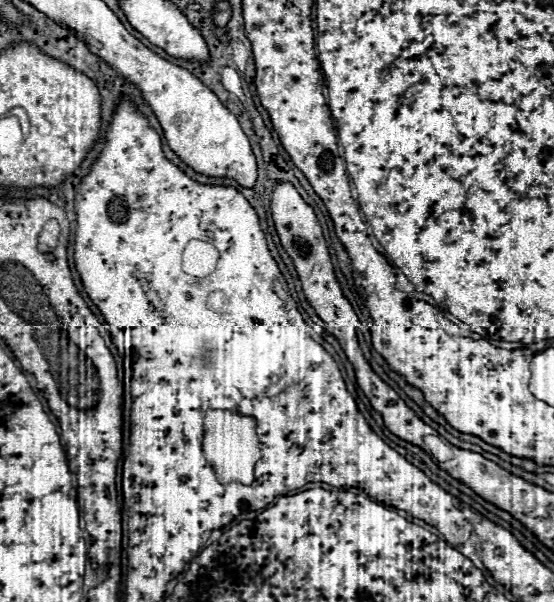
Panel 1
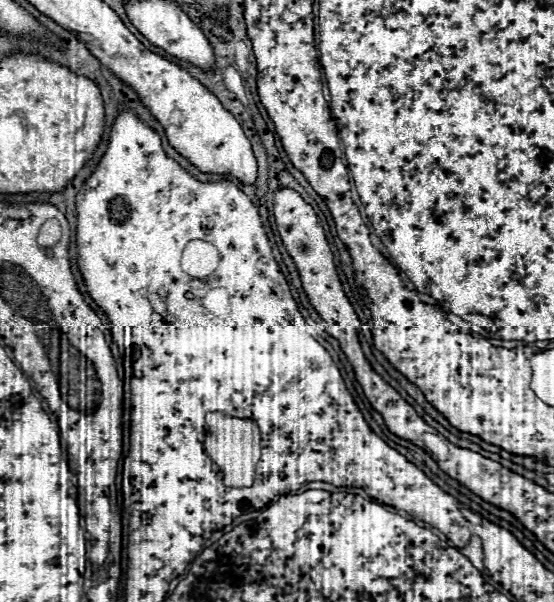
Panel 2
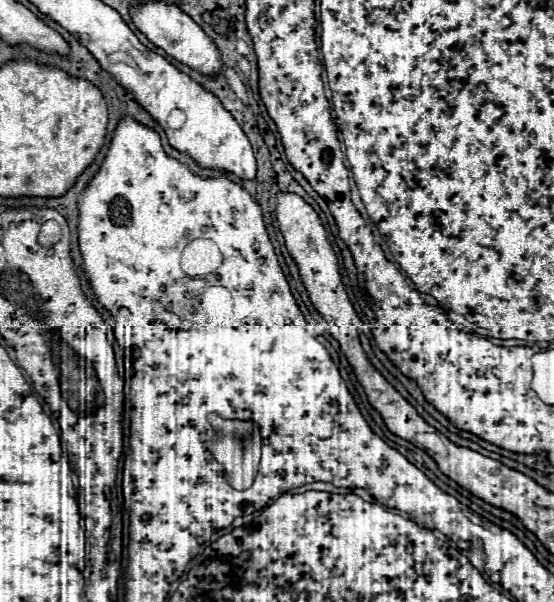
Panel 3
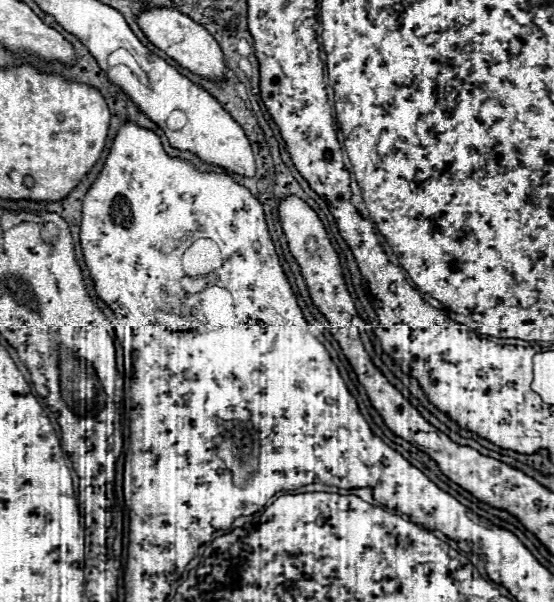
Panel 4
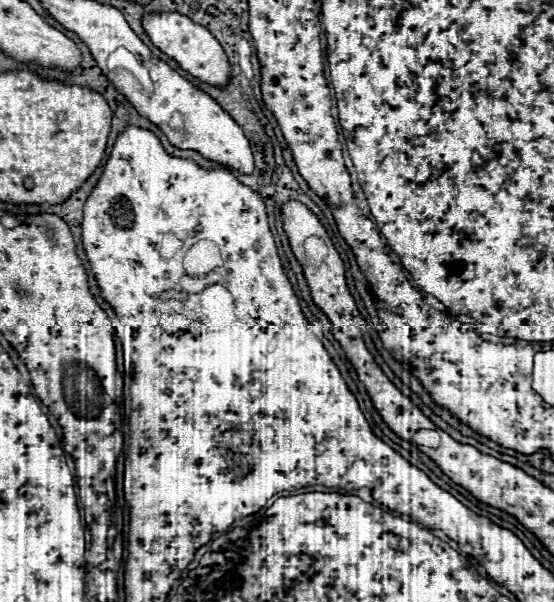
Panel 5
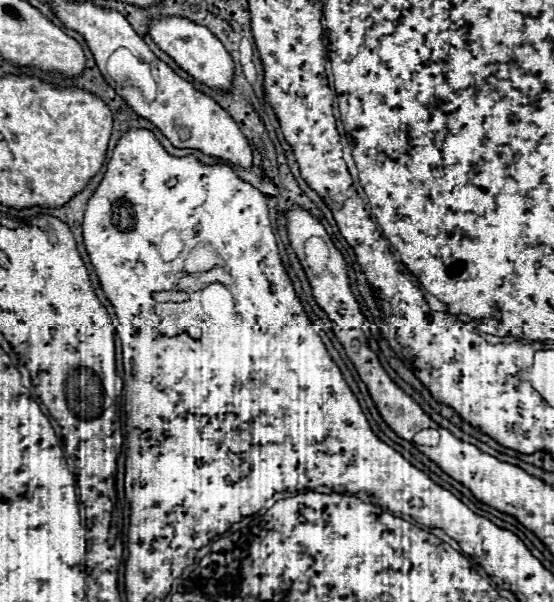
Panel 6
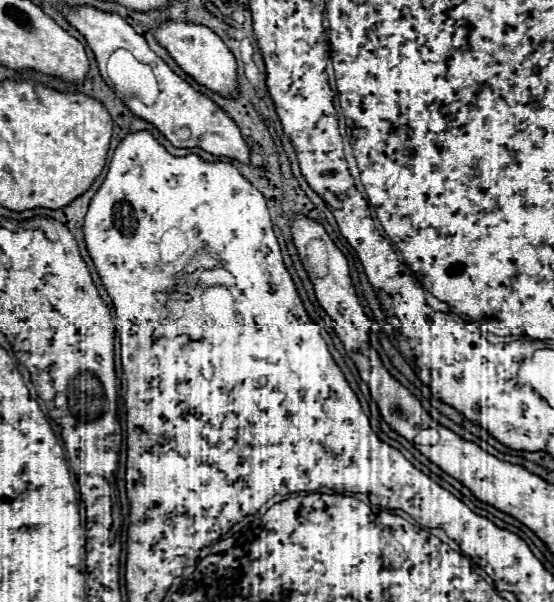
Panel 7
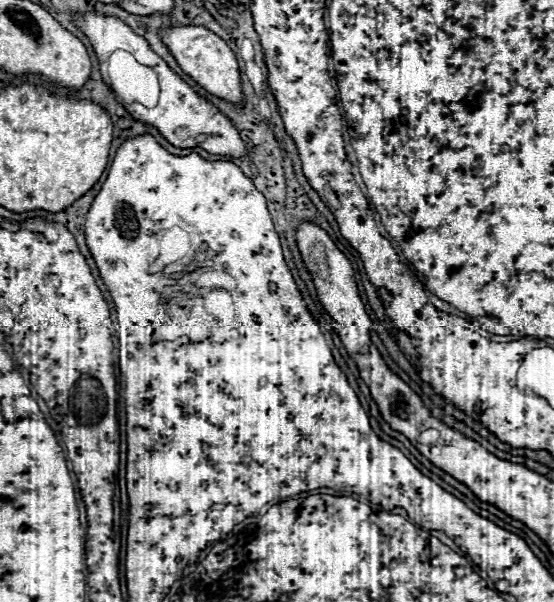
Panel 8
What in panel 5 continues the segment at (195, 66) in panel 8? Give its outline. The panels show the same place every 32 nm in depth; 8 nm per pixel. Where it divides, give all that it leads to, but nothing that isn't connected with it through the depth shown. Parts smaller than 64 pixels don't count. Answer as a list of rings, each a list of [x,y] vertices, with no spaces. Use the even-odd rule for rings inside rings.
[[[150,14],[144,18],[144,30],[150,36],[150,40],[166,52],[170,58],[174,58],[186,72],[190,72],[194,78],[204,80],[206,84],[226,88],[230,82],[232,66],[228,62],[228,56],[222,48],[222,44],[208,32],[208,28],[194,24],[190,18],[182,14]]]

